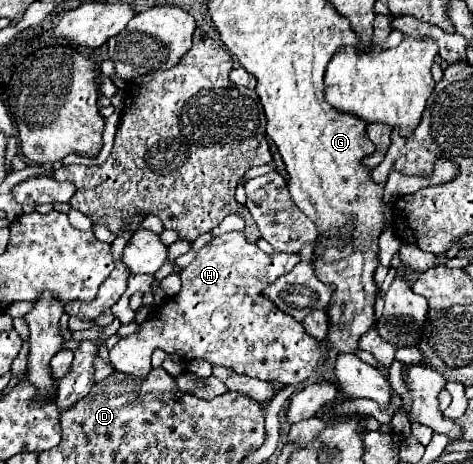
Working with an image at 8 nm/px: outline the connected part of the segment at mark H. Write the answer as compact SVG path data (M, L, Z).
M226 232L212 238L182 270L182 287L179 293L152 310L156 312L156 321L155 317L144 321L142 330L122 338L110 350L112 366L118 372L142 378L151 371L149 365L154 350L162 348L166 352L176 352L184 360L202 358L210 364L220 364L238 374L246 374L258 380L278 380L282 384L296 384L306 380L324 358L320 342L316 342L316 338L308 338L302 322L292 320L292 316L284 314L282 310L276 310L276 306L272 306L272 300L262 294L266 286L276 282L282 274L288 274L298 264L298 260L300 254L264 254L258 246L246 242L242 232Z

